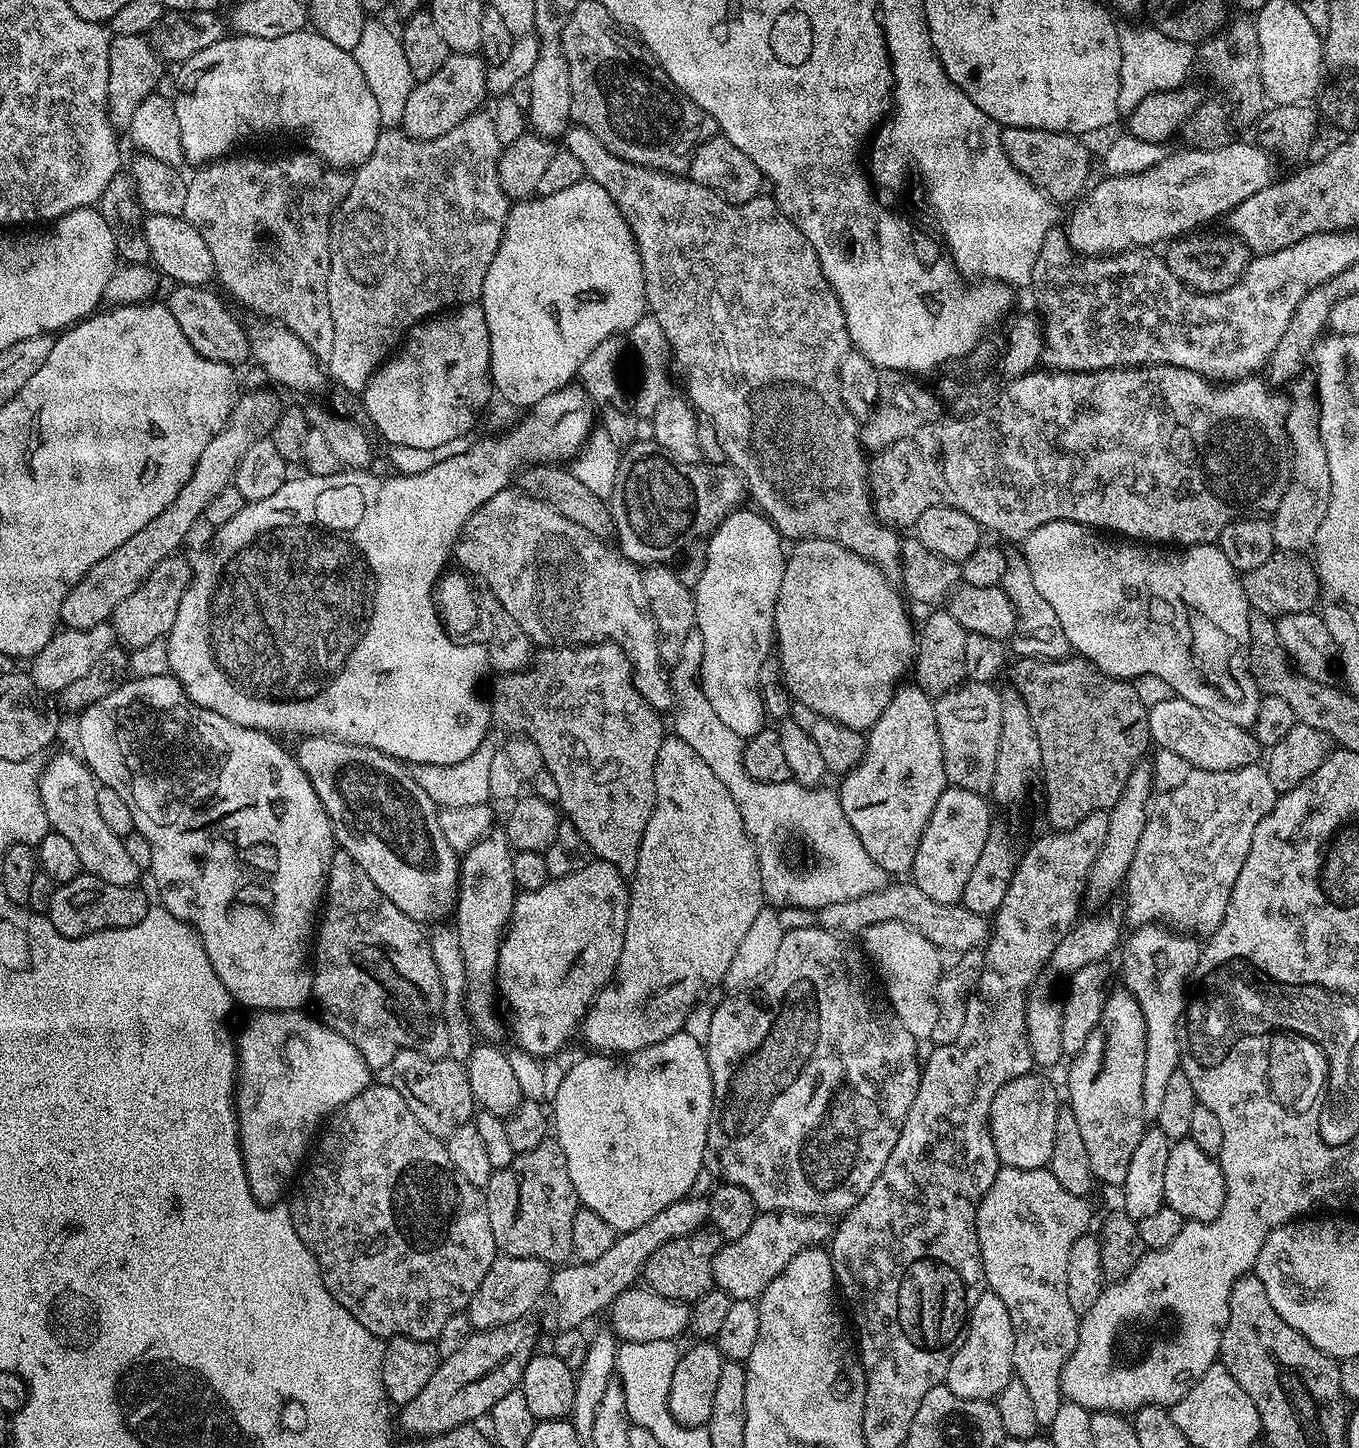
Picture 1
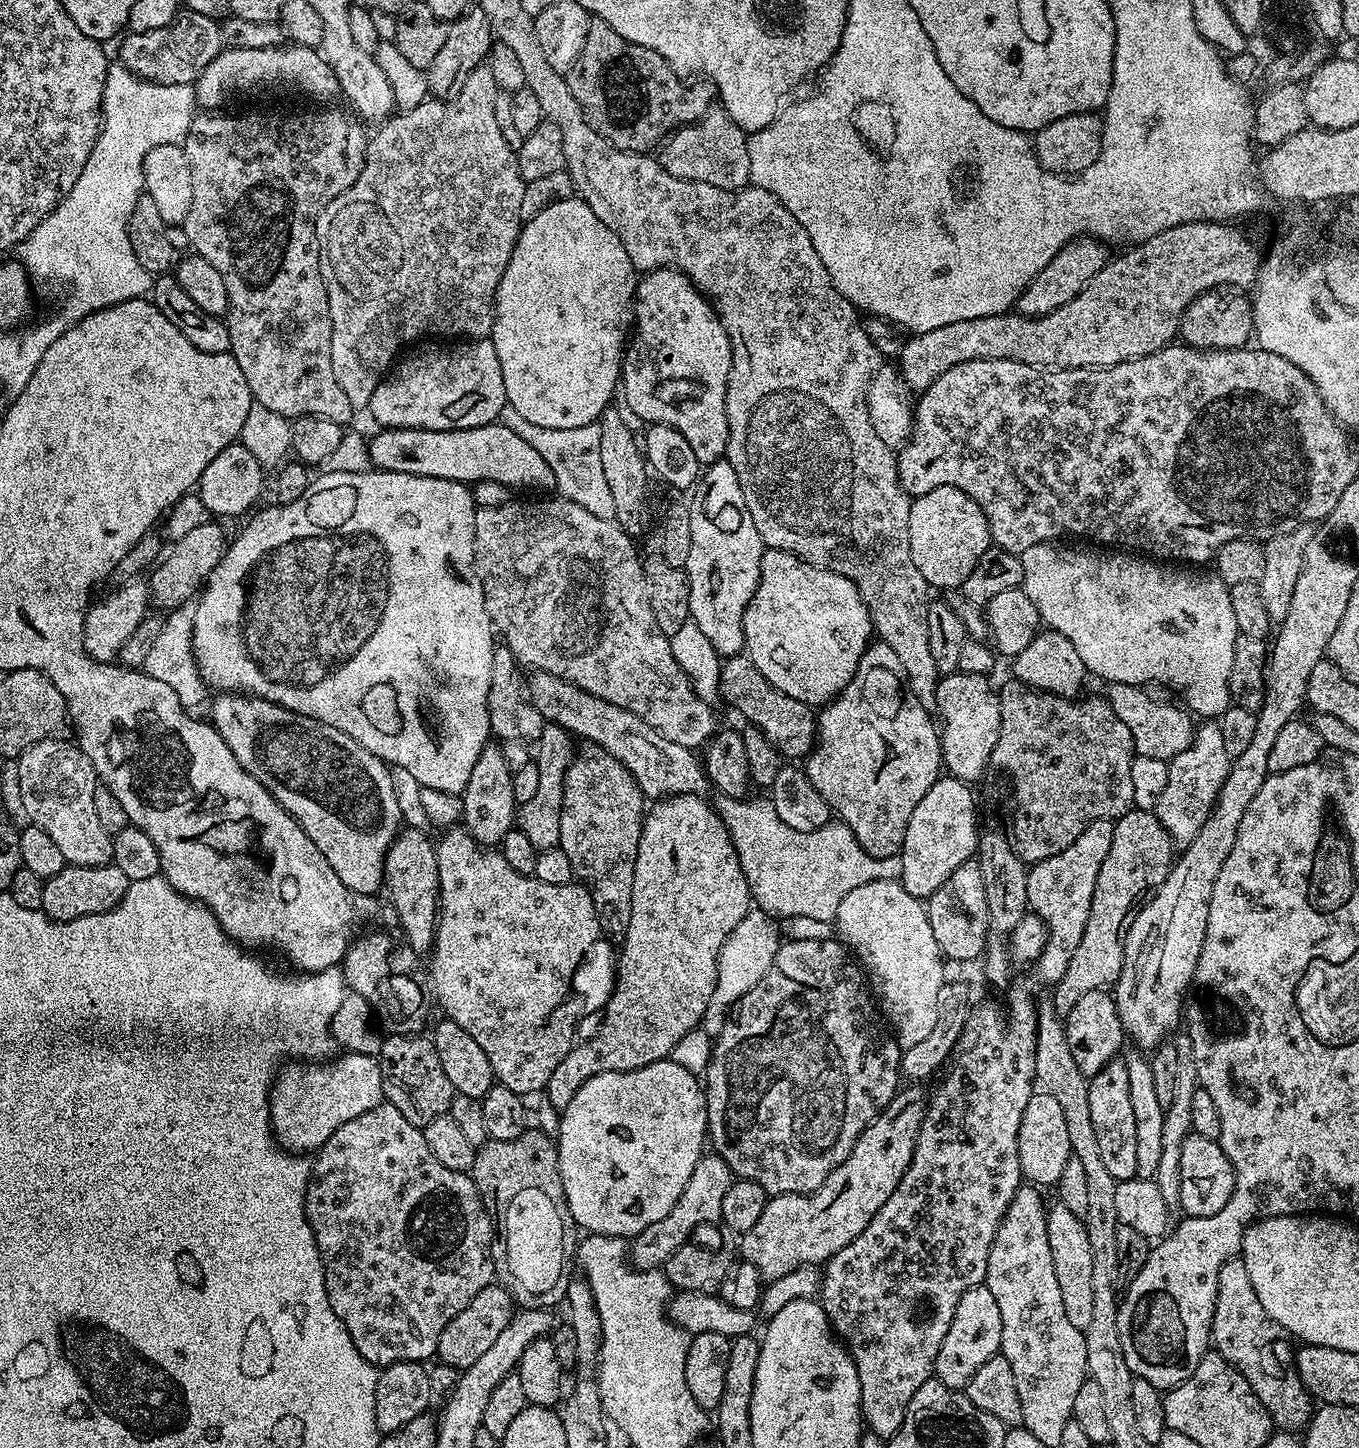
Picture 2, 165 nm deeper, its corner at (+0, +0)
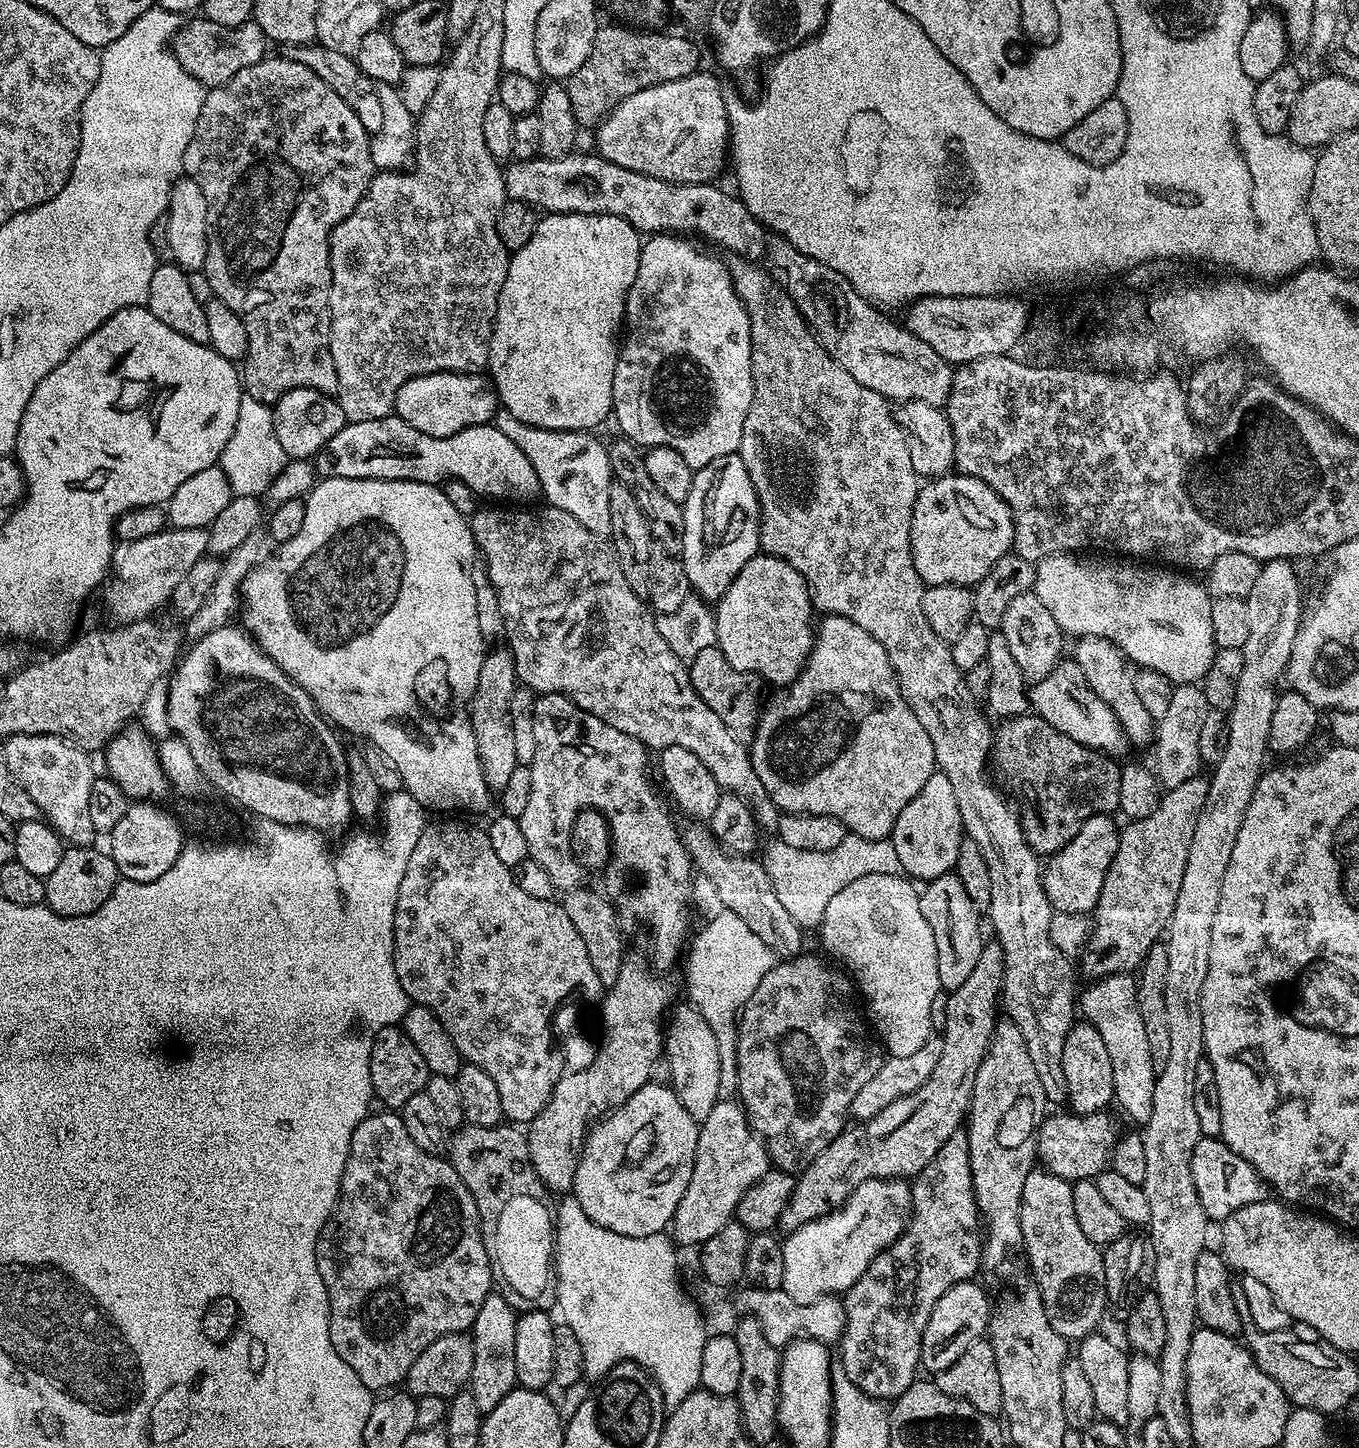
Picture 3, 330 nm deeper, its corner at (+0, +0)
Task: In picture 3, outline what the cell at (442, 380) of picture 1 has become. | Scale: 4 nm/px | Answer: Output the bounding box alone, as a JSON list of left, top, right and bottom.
[393,372,498,437]

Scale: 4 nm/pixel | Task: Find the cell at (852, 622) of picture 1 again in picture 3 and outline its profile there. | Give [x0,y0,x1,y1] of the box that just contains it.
[714,554,814,686]

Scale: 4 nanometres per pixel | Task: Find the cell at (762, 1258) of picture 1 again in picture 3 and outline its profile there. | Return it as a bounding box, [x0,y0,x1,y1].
[779,942,1004,1233]

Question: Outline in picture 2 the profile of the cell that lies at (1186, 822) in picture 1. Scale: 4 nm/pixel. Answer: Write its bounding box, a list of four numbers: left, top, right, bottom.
[1154,722,1232,845]

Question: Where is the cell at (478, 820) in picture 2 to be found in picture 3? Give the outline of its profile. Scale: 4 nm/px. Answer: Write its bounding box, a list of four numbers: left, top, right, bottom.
[468,646,518,794]

